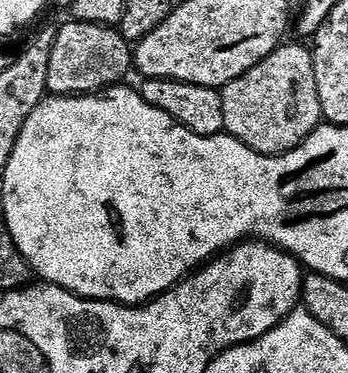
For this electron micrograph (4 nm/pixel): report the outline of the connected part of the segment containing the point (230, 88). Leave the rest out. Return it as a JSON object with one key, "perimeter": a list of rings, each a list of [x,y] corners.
{"perimeter":[[[293,42],[279,45],[248,73],[221,88],[225,134],[261,155],[283,155],[296,149],[323,122],[311,48]]]}

